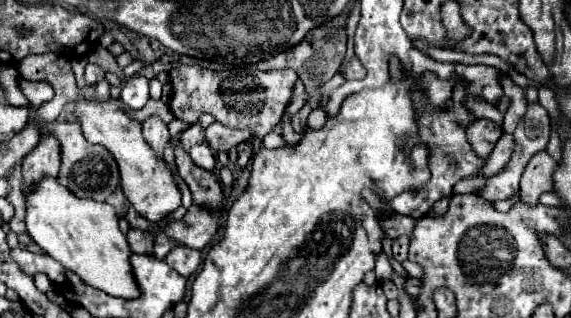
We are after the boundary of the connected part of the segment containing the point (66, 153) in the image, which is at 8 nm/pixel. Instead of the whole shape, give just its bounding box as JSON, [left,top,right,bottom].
[41,122,119,200]

